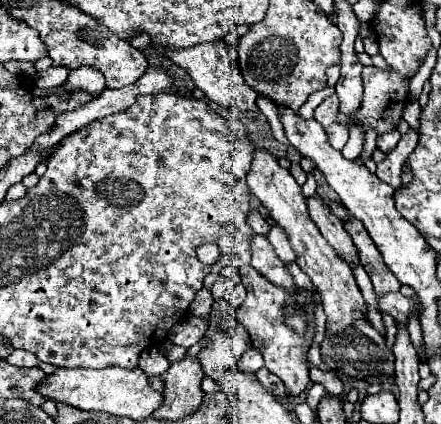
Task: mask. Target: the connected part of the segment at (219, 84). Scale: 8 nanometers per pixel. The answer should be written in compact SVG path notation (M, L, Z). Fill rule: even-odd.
M223 41L201 43L201 45L195 45L195 47L189 47L189 49L181 49L181 51L169 51L167 57L175 65L187 69L187 73L191 75L195 85L207 95L209 101L219 103L223 107L231 107L233 111L243 111L243 113L249 113L249 111L257 109L257 105L255 105L257 93L245 83L245 79L241 77L241 73L233 65L233 57L227 51Z

